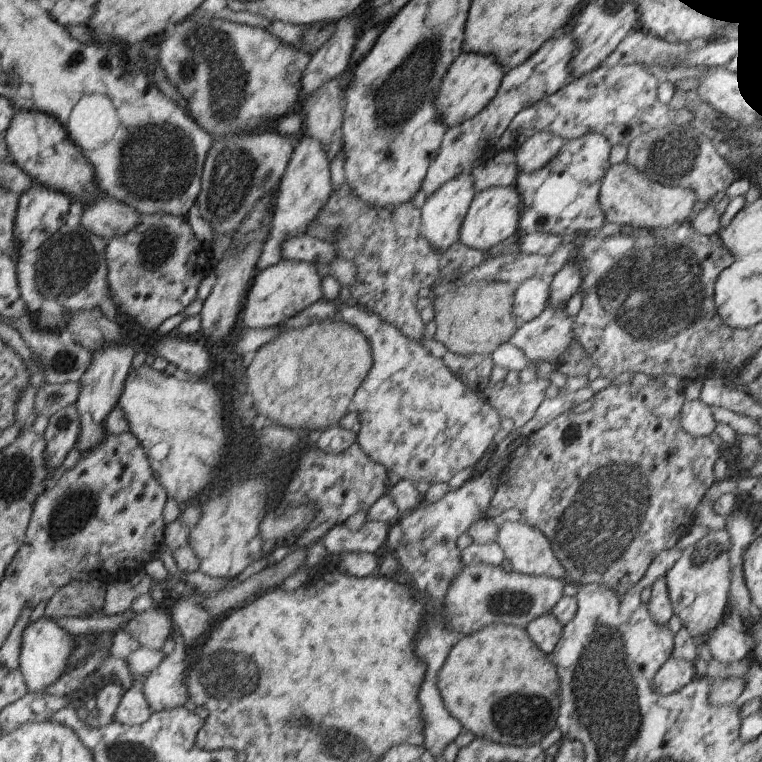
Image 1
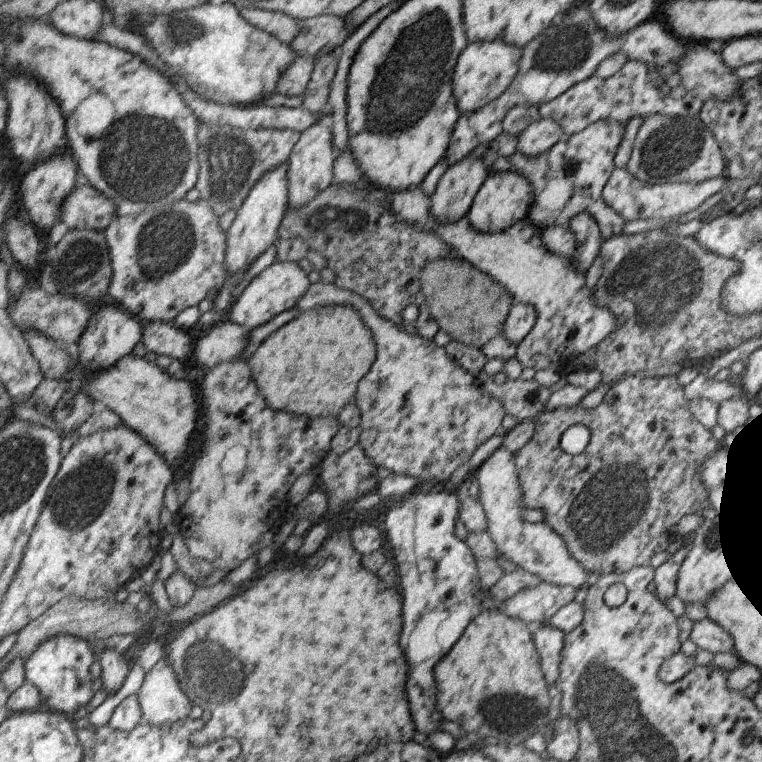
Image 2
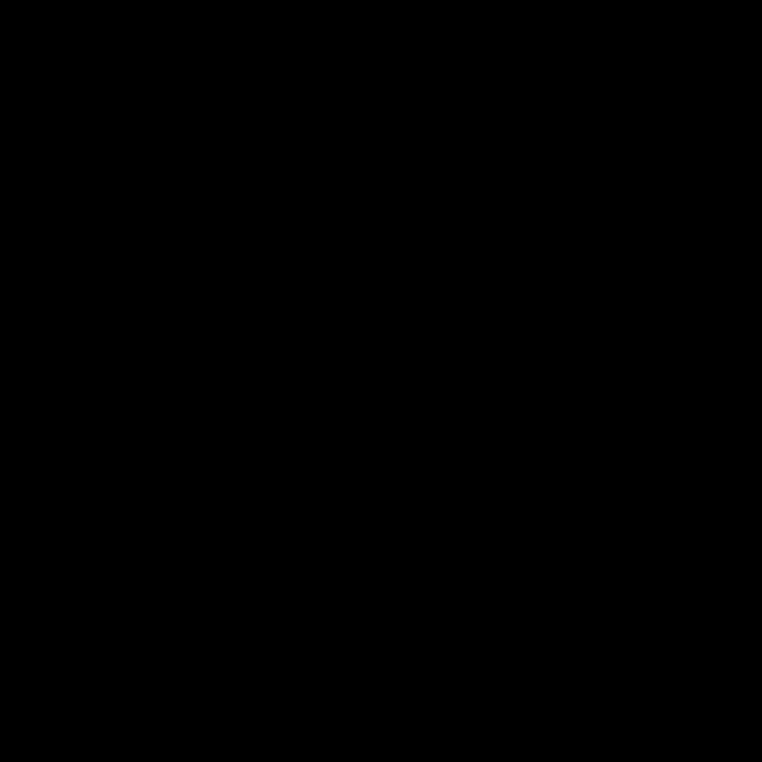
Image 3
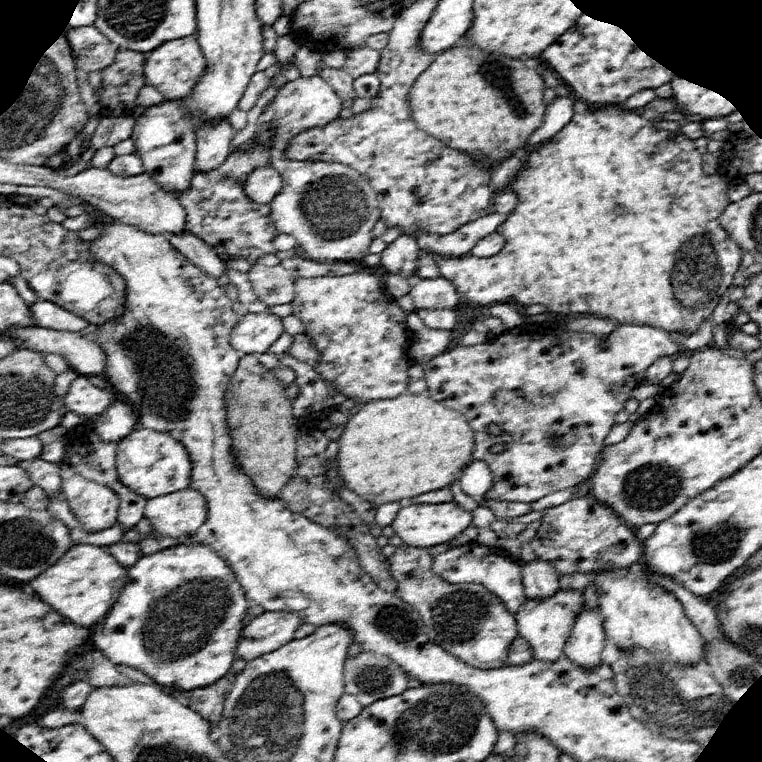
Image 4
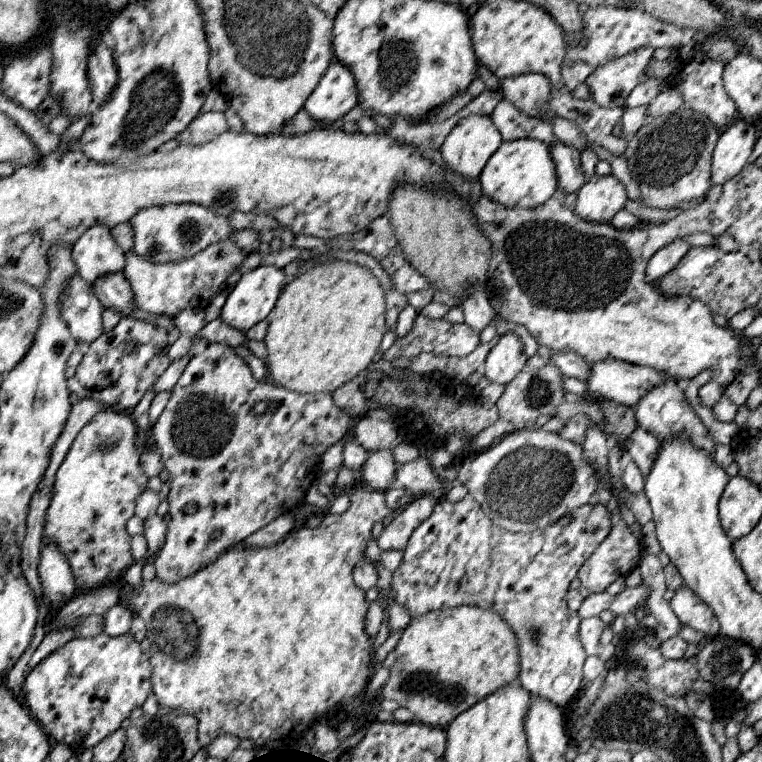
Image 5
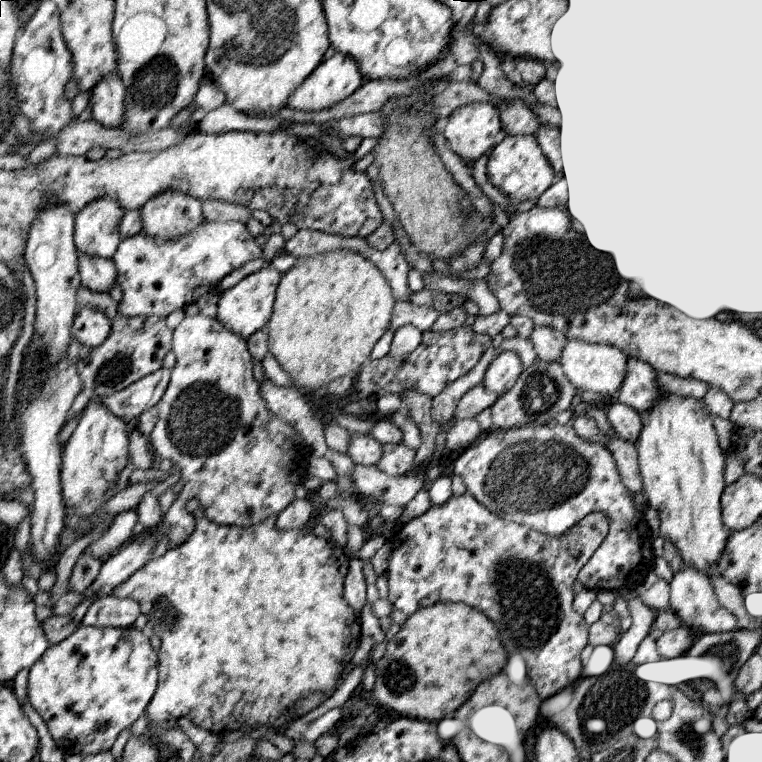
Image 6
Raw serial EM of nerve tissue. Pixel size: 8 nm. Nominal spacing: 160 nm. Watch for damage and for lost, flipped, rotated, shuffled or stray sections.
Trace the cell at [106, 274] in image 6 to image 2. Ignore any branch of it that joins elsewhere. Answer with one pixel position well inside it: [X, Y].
[164, 339]

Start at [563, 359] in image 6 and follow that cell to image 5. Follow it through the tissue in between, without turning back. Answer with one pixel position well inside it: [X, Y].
[614, 380]

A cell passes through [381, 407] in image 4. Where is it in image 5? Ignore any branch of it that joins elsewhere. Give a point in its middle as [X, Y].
[328, 325]

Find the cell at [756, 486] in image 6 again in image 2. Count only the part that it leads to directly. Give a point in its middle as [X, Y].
[714, 559]

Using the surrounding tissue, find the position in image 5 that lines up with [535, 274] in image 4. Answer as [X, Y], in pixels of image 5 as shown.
[319, 558]

